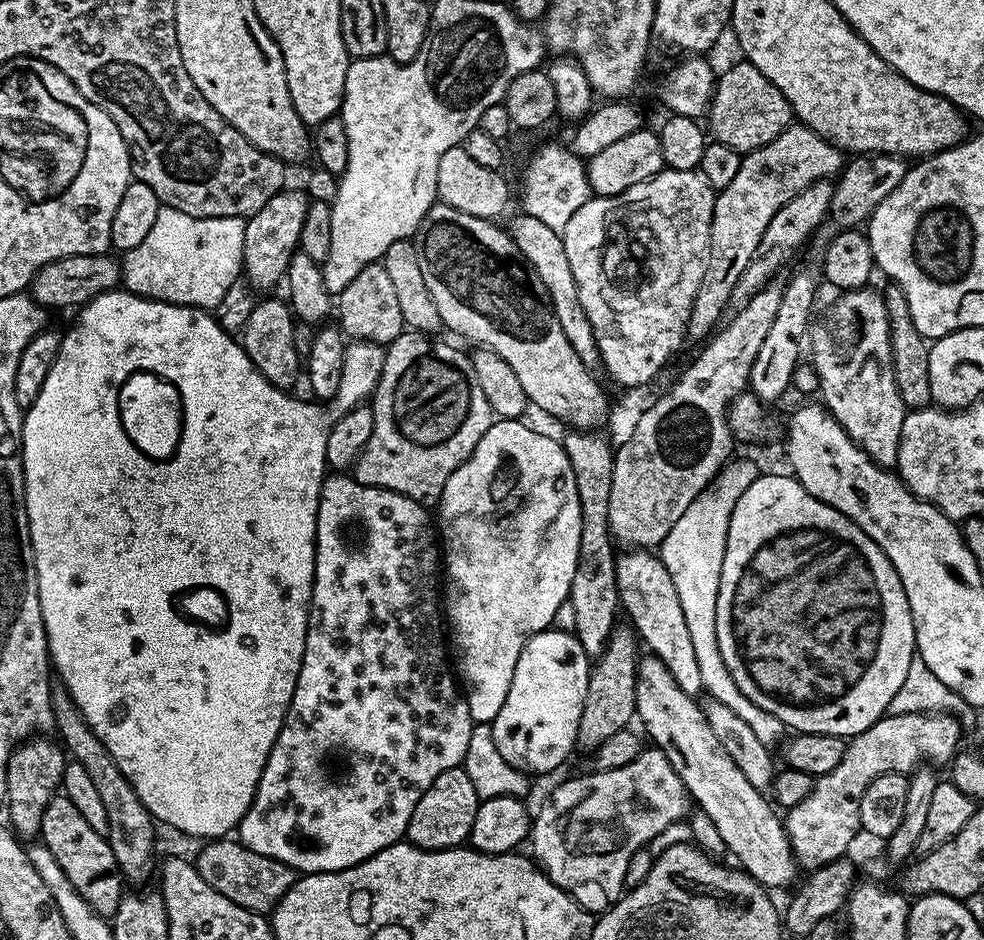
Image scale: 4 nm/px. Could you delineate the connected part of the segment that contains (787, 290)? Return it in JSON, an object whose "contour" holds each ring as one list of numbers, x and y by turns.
{"contour":[[800,268,784,284,778,314,770,325,762,346,758,346,758,358,754,358,754,366,750,370,748,379,750,391,761,402,776,400,784,391,789,391,796,365,802,360,800,339,803,336,805,339,810,328,810,321,813,319,812,303,816,300,816,276,818,280,817,269,815,272,812,268]]}

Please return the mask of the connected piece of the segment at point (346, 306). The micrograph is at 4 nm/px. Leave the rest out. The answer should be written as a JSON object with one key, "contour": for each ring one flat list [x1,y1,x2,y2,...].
{"contour":[[380,262,367,264,362,270,358,270,358,275,350,281,350,286,338,293,334,312,337,317,340,315,340,331,352,342,369,340,371,344,387,346,406,331,392,279,388,277,383,263]]}

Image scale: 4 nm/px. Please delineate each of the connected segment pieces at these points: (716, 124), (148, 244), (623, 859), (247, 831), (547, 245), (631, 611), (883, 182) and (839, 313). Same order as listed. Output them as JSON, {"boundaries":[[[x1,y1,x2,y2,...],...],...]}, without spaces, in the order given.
{"boundaries":[[[739,63,719,73,716,87,712,89,712,101,708,103,706,128,715,143,743,154,774,142,778,134,790,127,794,117,790,102,782,90,778,90,778,86,766,78,766,74,762,74,752,64]],[[160,207,150,234,146,234,141,244,123,253,123,287,136,296,145,296,147,300,164,300,167,304,215,310,218,302,222,302,222,297,226,295,226,290,230,290,230,286,234,286,241,279,245,221,242,216,198,218,182,214,182,210]],[[655,746,645,747,636,760,626,766,605,772,589,771,587,775,562,781,545,798,544,805,537,812,535,809,530,829,531,855,548,880,572,897,585,912,603,914,625,891,624,879,631,855,651,845,652,839,671,824,683,821,690,808,690,797,666,754]],[[348,474,329,475,320,487,320,505,316,515,316,573,312,579,312,602,308,610,308,633,302,666,292,701,284,716,284,724,280,727,278,738,273,742,268,761,262,770,256,796,250,810,246,810,240,819,238,829,241,844,278,862,286,862,297,873,337,872,369,860,383,848,397,843,407,833,410,814,414,814,418,798,430,790,438,774,461,767,466,746,470,746,474,721,465,693,458,687,457,677,450,667,446,628,442,623,442,596,436,593,438,540,434,535,433,521,432,524,428,521,428,512,425,505,414,502,409,496,360,484]],[[519,214,512,220,510,231,518,250,530,262,530,266,542,278,542,286,546,286,546,294,550,294,550,302,554,314,558,318,562,330,570,346,574,346,574,354,582,358,586,367,596,370,601,367,600,351,594,342,594,328,590,326,590,318,586,318,586,310,582,310,582,302,578,298,578,282,574,282,574,274,570,270,570,261,566,259,566,246,561,233,550,230,550,227,538,219]],[[624,550,616,558,616,589,620,595,620,608,629,616,639,643,644,644,651,655,656,656,674,676,674,682,693,698,704,692,702,673,698,671,698,657,690,642,690,629,682,614,682,602,678,602,678,590,674,590,674,578,660,561,659,555,648,550]],[[883,154,853,155,845,163,838,179,835,181,833,198,829,204,826,222,816,229,810,240,812,253,808,256,809,262,816,265,821,263,824,249,836,237,837,232,859,229,872,215,872,211,898,187,908,170,909,165,899,156,885,156]],[[870,289,841,291,820,321,818,316,810,328,810,363,820,379,819,395,832,417,879,468,891,469,898,458,906,409,894,382,886,302,879,291]]]}

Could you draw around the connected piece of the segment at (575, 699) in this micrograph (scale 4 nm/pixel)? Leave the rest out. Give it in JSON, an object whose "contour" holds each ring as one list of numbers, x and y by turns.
{"contour":[[571,631,537,632,526,642,522,654,518,658,518,666,514,666,514,678,510,682,510,690,506,694,506,702,502,702,502,710,498,710,498,718,492,720,494,743,502,758,510,762,520,772,552,772,576,748,578,722,582,718,582,706,586,698,590,658,582,650,575,635]]}

